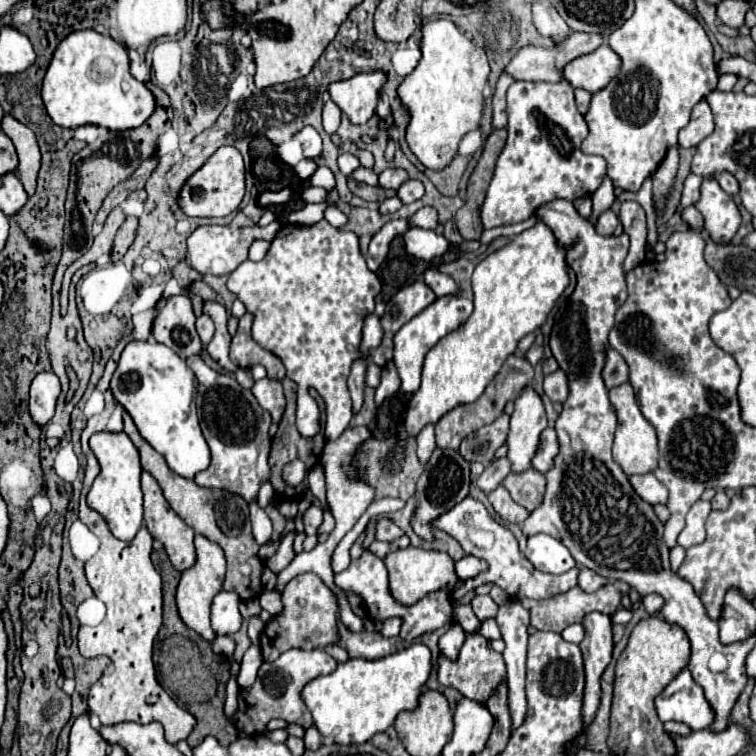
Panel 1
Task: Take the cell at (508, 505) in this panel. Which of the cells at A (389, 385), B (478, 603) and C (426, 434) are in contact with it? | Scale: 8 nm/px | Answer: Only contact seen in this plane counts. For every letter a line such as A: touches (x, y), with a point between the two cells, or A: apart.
A: apart
B: apart
C: apart

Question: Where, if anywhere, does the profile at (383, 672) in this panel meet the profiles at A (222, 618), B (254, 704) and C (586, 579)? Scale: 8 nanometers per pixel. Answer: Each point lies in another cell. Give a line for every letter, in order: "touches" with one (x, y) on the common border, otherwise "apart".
A: apart
B: touches (305, 685)
C: apart

